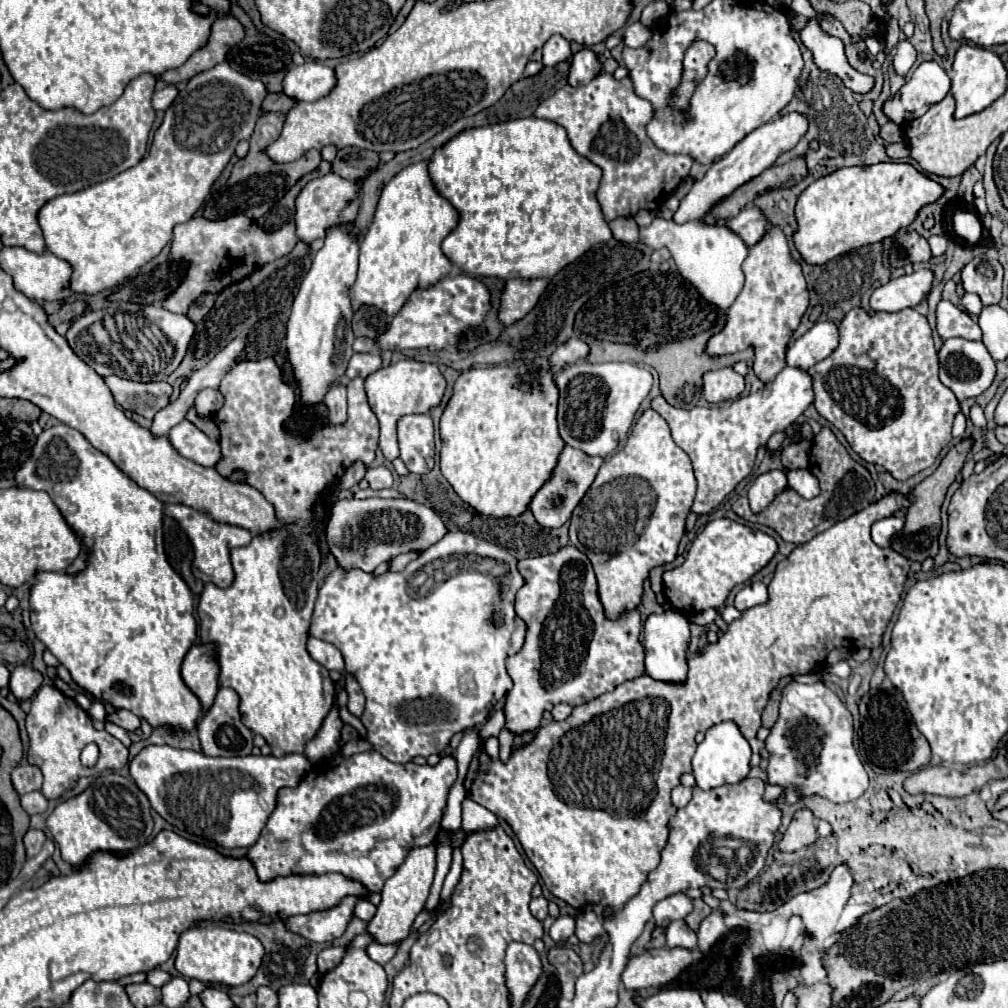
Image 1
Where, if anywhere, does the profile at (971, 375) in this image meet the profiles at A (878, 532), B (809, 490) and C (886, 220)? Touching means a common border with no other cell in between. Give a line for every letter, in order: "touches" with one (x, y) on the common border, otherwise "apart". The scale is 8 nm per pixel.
A: apart
B: apart
C: apart

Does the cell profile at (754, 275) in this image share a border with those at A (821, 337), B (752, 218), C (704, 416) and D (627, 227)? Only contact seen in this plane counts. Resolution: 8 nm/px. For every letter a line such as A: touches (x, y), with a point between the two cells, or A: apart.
A: touches (785, 354)
B: touches (762, 238)
C: touches (776, 376)
D: apart

